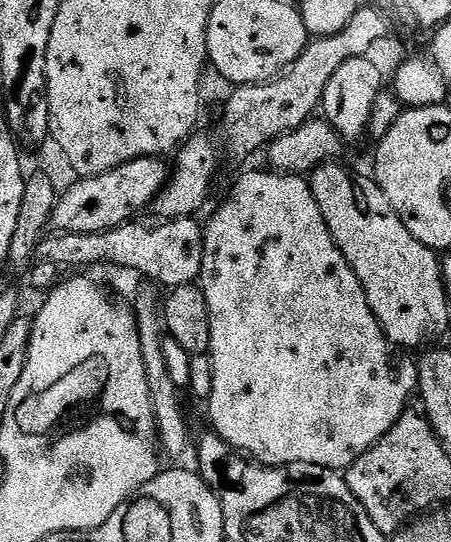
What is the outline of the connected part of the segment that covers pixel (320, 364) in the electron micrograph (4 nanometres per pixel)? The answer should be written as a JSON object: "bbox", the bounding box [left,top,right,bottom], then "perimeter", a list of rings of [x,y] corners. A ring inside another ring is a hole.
{"bbox":[197,170,419,471],"perimeter":[[[266,170],[245,172],[232,185],[227,200],[212,213],[211,220],[202,228],[204,255],[201,257],[197,286],[205,293],[209,317],[213,320],[213,346],[209,352],[213,365],[213,389],[205,407],[215,426],[212,427],[214,434],[220,435],[236,451],[264,467],[288,467],[291,463],[304,463],[339,471],[351,467],[357,457],[364,455],[372,445],[381,441],[381,437],[385,437],[385,433],[389,433],[389,429],[393,429],[395,422],[408,410],[410,403],[407,402],[416,394],[419,373],[412,364],[411,367],[407,363],[401,364],[399,371],[395,371],[391,364],[393,351],[383,326],[377,321],[373,309],[369,309],[369,301],[365,301],[361,281],[357,281],[341,249],[337,249],[329,233],[329,225],[325,225],[325,217],[321,217],[321,209],[313,197],[310,182],[301,175]]]}

